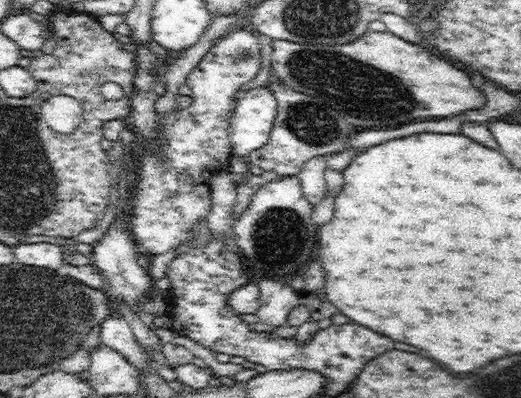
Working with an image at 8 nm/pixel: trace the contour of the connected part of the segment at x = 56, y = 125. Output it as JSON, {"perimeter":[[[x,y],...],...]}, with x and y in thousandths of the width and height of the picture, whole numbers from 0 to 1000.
{"perimeter":[[[107,239],[83,256],[79,291],[100,329],[134,337],[159,304],[159,266],[138,241]]]}

